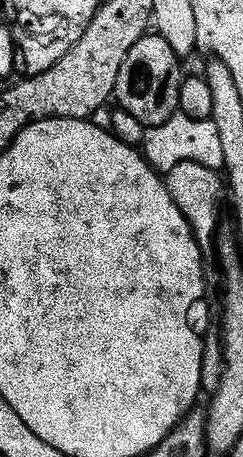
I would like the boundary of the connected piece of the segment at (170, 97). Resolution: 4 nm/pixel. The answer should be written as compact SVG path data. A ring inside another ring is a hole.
M145 35L141 41L134 43L122 71L114 94L119 108L124 109L138 123L148 129L165 125L172 117L177 116L180 107L180 73L181 58L176 56L174 47L166 43L159 35ZM120 100L120 101L119 101Z

